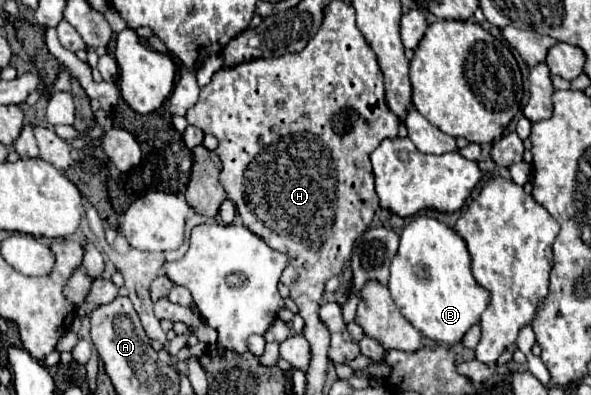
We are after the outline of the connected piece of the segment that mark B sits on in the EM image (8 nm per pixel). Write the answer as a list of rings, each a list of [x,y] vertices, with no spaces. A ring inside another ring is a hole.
[[[415,216],[403,228],[387,288],[401,314],[423,336],[447,346],[459,342],[489,306],[487,290],[477,286],[471,274],[471,260],[463,238],[447,224],[429,216]]]

